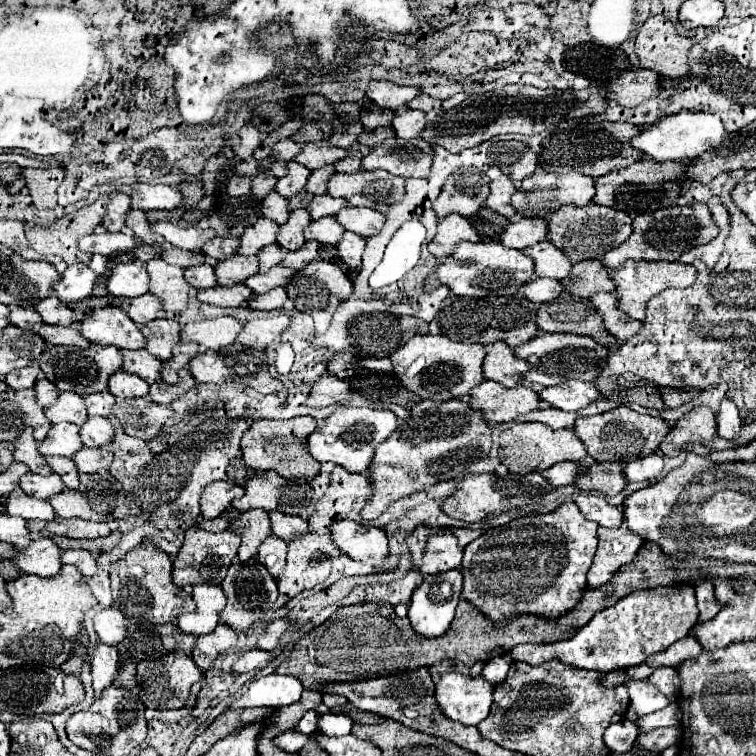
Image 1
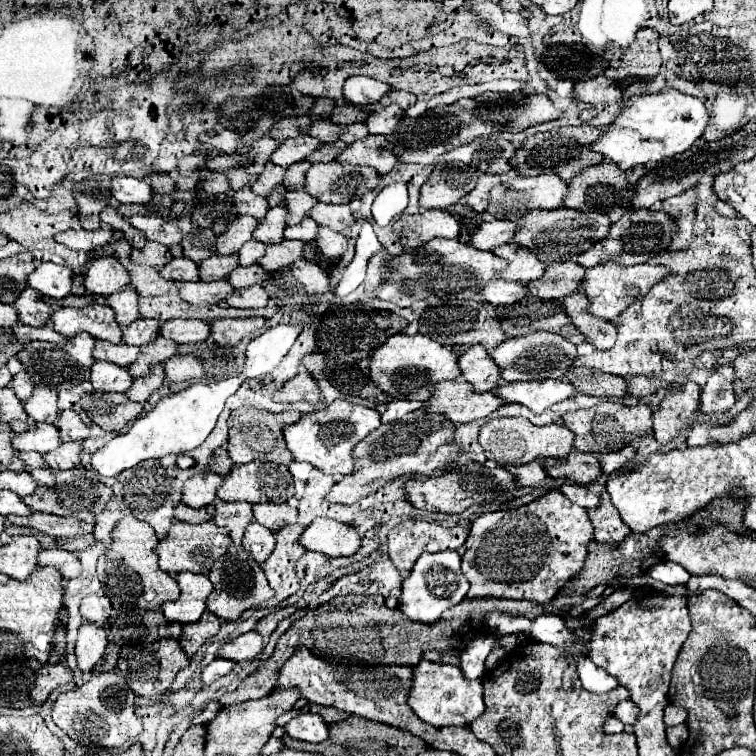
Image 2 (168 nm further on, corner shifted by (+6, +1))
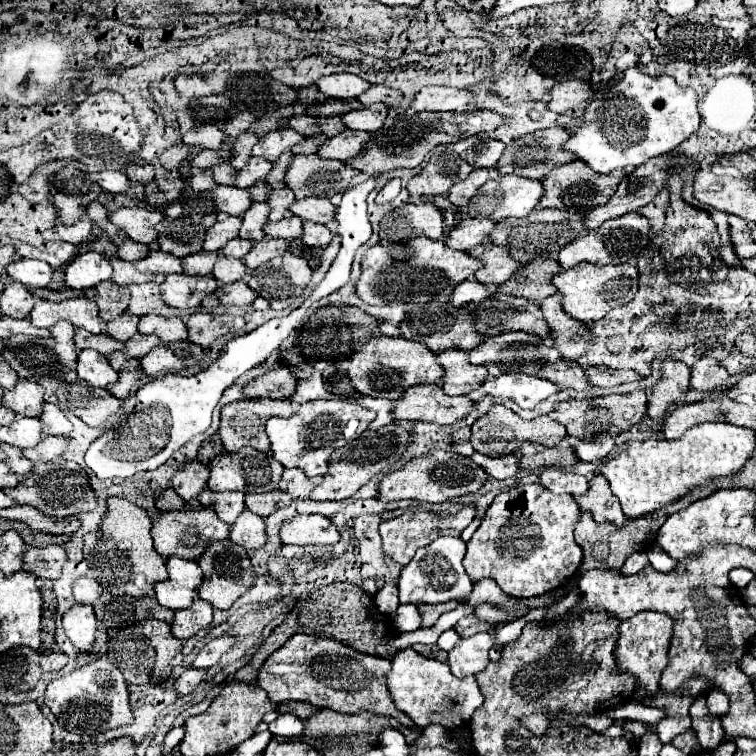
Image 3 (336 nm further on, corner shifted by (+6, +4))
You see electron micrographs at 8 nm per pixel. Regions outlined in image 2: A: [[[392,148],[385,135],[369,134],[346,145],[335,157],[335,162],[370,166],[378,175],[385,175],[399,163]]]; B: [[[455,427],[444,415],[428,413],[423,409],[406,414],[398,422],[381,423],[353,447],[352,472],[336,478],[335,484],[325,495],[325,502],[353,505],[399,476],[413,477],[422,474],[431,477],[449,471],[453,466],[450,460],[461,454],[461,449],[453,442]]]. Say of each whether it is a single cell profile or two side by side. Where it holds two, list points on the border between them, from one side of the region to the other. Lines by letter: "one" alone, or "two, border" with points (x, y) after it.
A: one
B: one

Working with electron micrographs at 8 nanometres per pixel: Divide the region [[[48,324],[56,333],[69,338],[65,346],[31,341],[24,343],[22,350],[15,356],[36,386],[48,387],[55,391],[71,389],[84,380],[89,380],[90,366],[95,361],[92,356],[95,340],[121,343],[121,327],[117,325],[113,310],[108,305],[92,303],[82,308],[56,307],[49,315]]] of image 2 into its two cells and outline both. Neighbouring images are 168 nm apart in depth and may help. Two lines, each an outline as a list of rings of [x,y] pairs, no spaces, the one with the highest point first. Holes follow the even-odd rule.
[[[92,303],[82,308],[56,307],[49,315],[48,324],[65,338],[87,332],[95,340],[121,343],[121,327],[117,325],[113,310],[108,305]]]
[[[78,332],[70,337],[65,346],[43,341],[24,343],[22,350],[15,356],[22,363],[24,371],[28,373],[29,378],[34,381],[36,386],[48,387],[55,391],[63,388],[71,389],[84,380],[89,380],[90,366],[95,361],[92,356],[94,343],[95,338],[92,338],[91,334]]]

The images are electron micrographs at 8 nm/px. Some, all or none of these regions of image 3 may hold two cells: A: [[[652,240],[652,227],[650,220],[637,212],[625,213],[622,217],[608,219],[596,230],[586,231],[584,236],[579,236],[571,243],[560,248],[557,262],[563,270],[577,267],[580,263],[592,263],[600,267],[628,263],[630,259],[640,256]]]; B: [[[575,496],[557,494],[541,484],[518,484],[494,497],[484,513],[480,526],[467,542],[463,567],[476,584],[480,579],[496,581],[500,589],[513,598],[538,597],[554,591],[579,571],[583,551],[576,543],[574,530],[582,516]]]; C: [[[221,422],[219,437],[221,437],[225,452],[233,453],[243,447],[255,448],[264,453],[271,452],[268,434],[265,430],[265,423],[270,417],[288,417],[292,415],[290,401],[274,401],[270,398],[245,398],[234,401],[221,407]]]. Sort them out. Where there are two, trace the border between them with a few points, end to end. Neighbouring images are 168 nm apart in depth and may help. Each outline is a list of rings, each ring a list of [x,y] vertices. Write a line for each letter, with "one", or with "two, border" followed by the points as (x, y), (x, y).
A: one
B: one
C: one

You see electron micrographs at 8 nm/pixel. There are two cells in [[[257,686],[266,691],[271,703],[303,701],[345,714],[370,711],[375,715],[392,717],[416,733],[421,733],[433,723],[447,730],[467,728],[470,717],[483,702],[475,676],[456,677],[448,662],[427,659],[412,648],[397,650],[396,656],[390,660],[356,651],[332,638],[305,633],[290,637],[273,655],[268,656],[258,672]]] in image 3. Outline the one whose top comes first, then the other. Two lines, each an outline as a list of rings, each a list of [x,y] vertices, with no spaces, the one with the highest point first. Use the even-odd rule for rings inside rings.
[[[301,633],[290,637],[273,655],[268,656],[258,672],[257,686],[266,691],[271,703],[303,701],[345,714],[370,711],[375,715],[392,717],[403,727],[421,733],[424,727],[413,724],[392,700],[387,684],[391,669],[390,659],[367,655],[332,638]]]
[[[412,648],[397,650],[391,661],[388,689],[396,708],[408,715],[413,724],[425,728],[428,724],[437,723],[447,730],[468,727],[470,717],[483,702],[475,676],[456,677],[448,662],[427,659]]]

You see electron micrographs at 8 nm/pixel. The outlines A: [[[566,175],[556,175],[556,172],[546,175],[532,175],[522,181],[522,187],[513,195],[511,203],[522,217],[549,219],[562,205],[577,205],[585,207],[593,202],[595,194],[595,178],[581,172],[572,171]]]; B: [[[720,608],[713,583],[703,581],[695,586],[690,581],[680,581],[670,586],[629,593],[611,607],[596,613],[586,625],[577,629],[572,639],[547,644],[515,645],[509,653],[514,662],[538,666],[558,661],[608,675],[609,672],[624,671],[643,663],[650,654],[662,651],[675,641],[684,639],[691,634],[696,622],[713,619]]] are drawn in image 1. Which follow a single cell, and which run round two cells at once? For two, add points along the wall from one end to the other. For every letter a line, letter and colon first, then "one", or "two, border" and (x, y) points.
A: one
B: two, border (695, 586), (694, 597), (698, 610), (698, 621)

